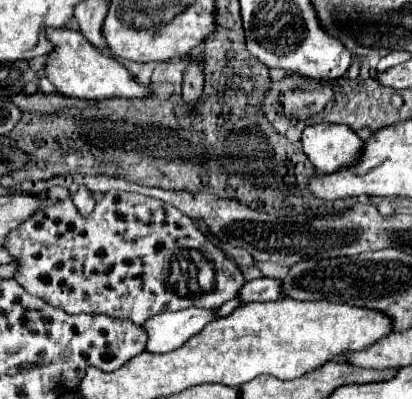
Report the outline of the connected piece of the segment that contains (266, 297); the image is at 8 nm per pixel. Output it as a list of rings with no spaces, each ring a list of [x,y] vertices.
[[[267,277],[247,281],[237,295],[241,305],[247,305],[251,301],[275,301],[279,297],[281,291],[277,289],[277,279],[267,279]]]

